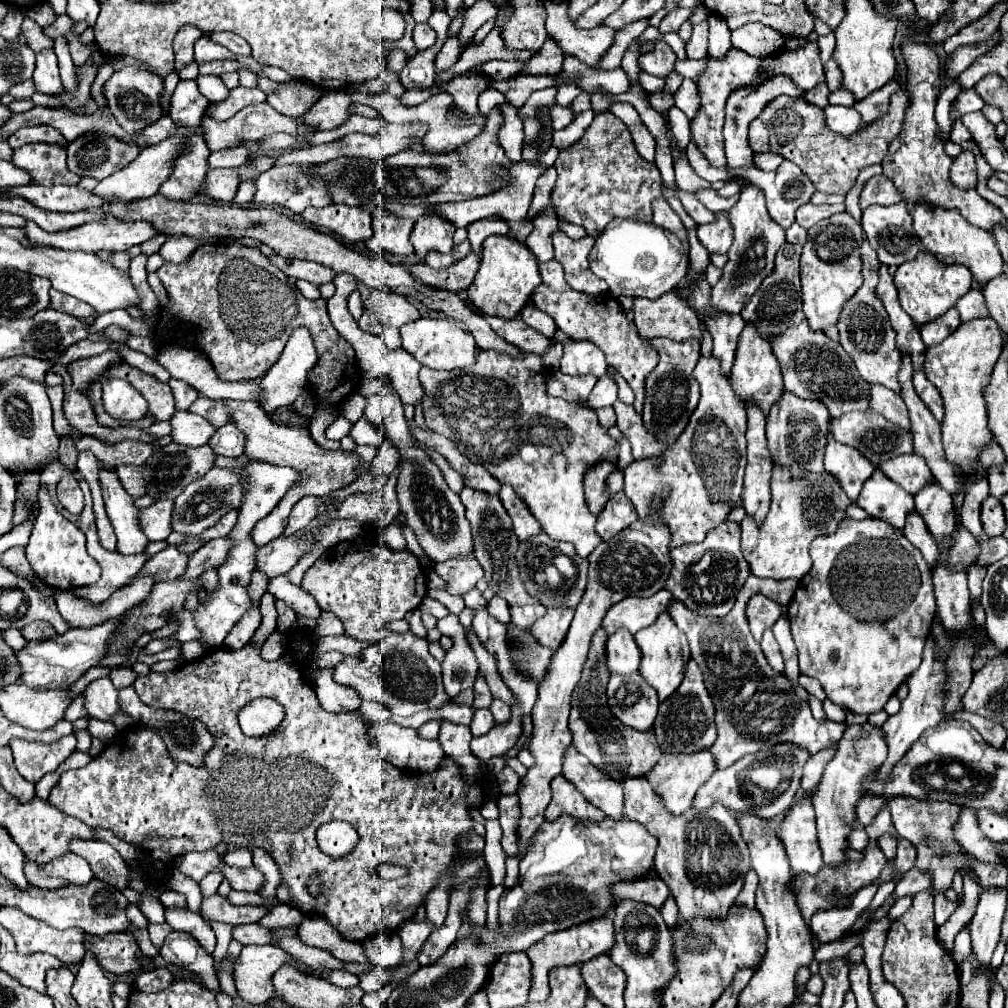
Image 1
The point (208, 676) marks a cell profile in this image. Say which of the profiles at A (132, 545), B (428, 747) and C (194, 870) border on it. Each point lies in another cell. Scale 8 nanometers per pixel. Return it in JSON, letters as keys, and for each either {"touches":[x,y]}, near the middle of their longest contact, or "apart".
{"A":"apart","B":{"touches":[393,764]},"C":{"touches":[197,851]}}

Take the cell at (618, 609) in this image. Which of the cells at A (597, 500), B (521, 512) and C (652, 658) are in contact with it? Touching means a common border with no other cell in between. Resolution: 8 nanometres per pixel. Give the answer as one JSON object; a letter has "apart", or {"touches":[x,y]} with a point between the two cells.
{"A":"apart","B":"apart","C":{"touches":[651,624]}}

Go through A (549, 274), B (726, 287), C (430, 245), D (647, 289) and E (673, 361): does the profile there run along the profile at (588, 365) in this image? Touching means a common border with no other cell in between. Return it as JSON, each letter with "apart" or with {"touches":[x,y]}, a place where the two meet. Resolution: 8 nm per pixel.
{"A":{"touches":[595,345]},"B":"apart","C":"apart","D":"apart","E":"apart"}

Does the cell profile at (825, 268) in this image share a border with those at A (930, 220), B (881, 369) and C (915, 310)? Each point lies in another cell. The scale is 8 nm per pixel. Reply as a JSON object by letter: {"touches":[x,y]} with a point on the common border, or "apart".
{"A":"apart","B":{"touches":[859,286]},"C":"apart"}

